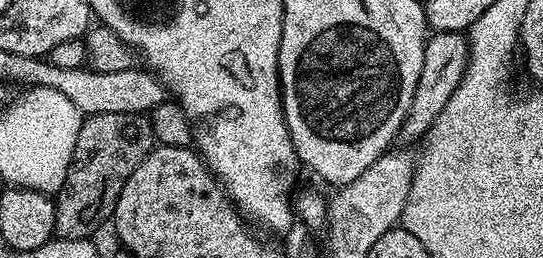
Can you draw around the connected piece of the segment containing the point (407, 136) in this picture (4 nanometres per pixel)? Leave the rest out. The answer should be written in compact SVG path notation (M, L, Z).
M431 32L426 38L424 47L424 67L420 67L420 83L416 83L416 95L408 107L408 115L404 119L397 140L403 141L403 146L410 146L412 141L425 138L432 123L438 122L440 111L448 107L448 99L460 87L460 79L464 79L470 62L470 42L462 33Z

